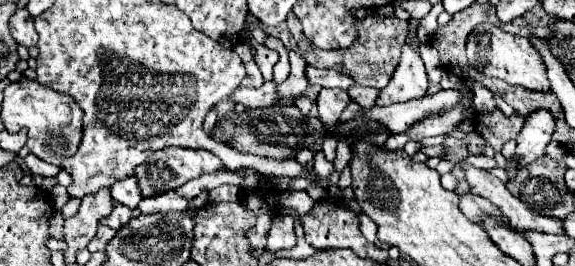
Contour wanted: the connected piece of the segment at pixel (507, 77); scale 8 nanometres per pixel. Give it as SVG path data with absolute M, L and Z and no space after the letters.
M484 25L480 31L468 35L466 41L466 55L470 61L470 67L480 71L486 77L496 77L506 81L508 85L520 85L532 91L548 91L550 81L546 79L546 65L542 57L532 49L530 41L526 37L516 37L512 33L506 33L498 25Z

